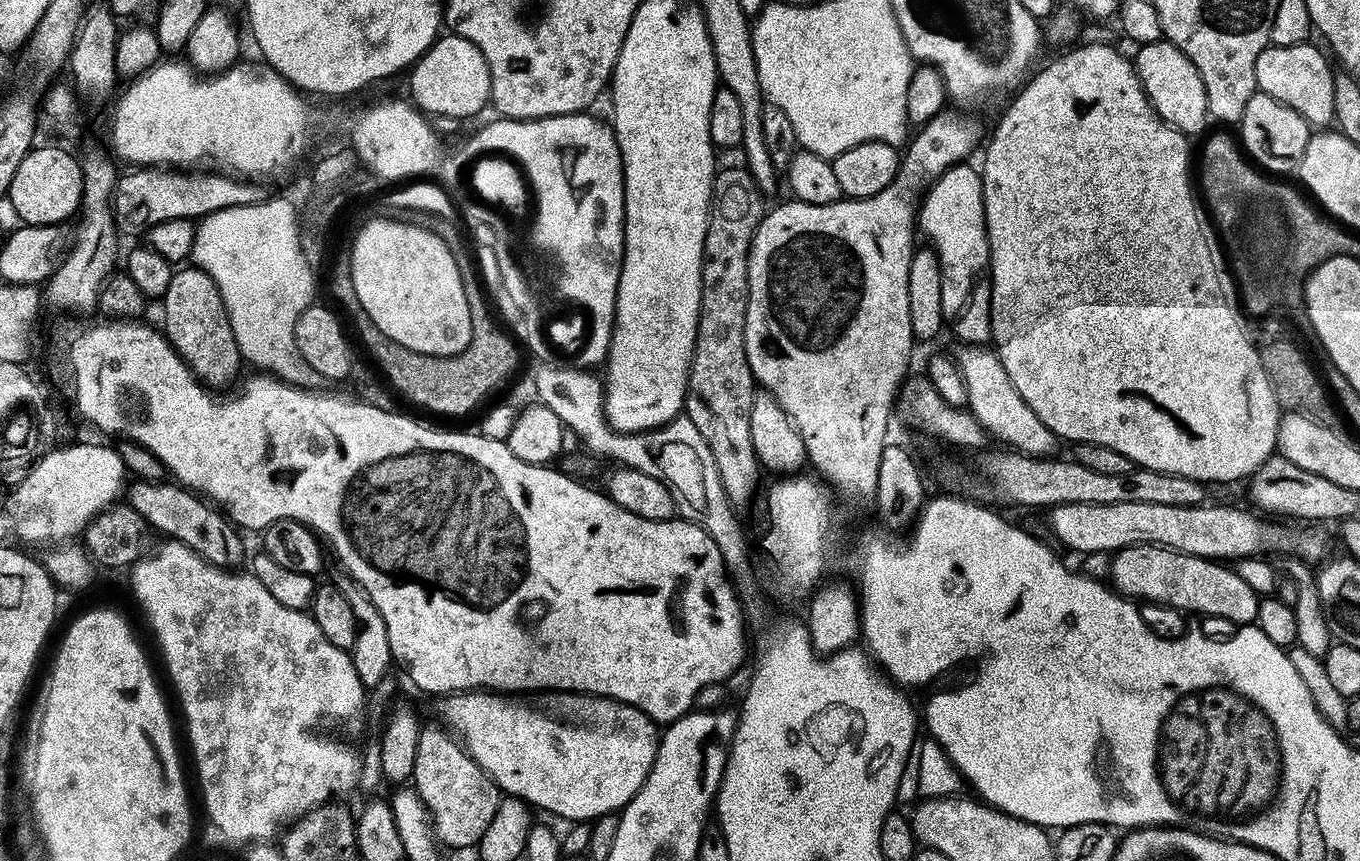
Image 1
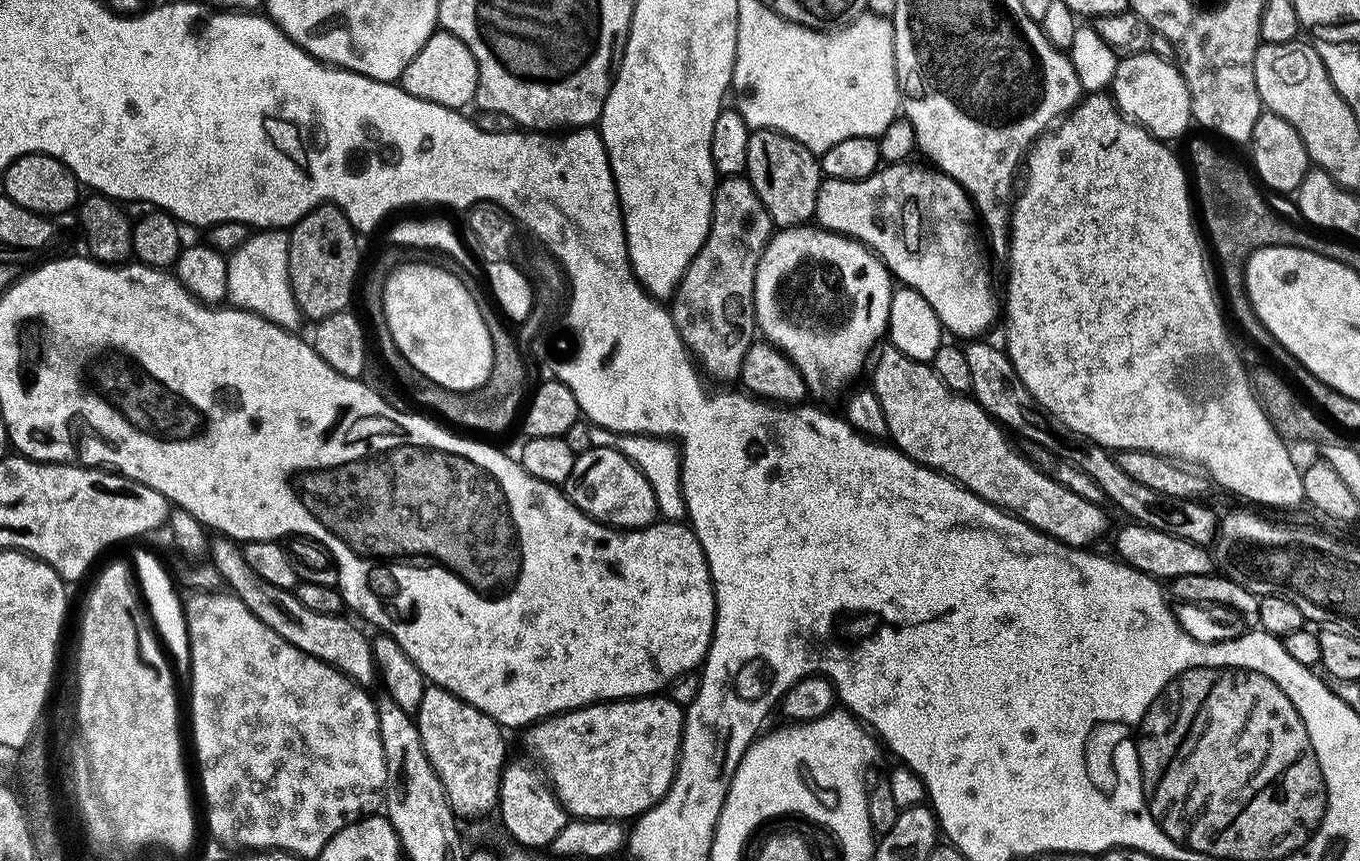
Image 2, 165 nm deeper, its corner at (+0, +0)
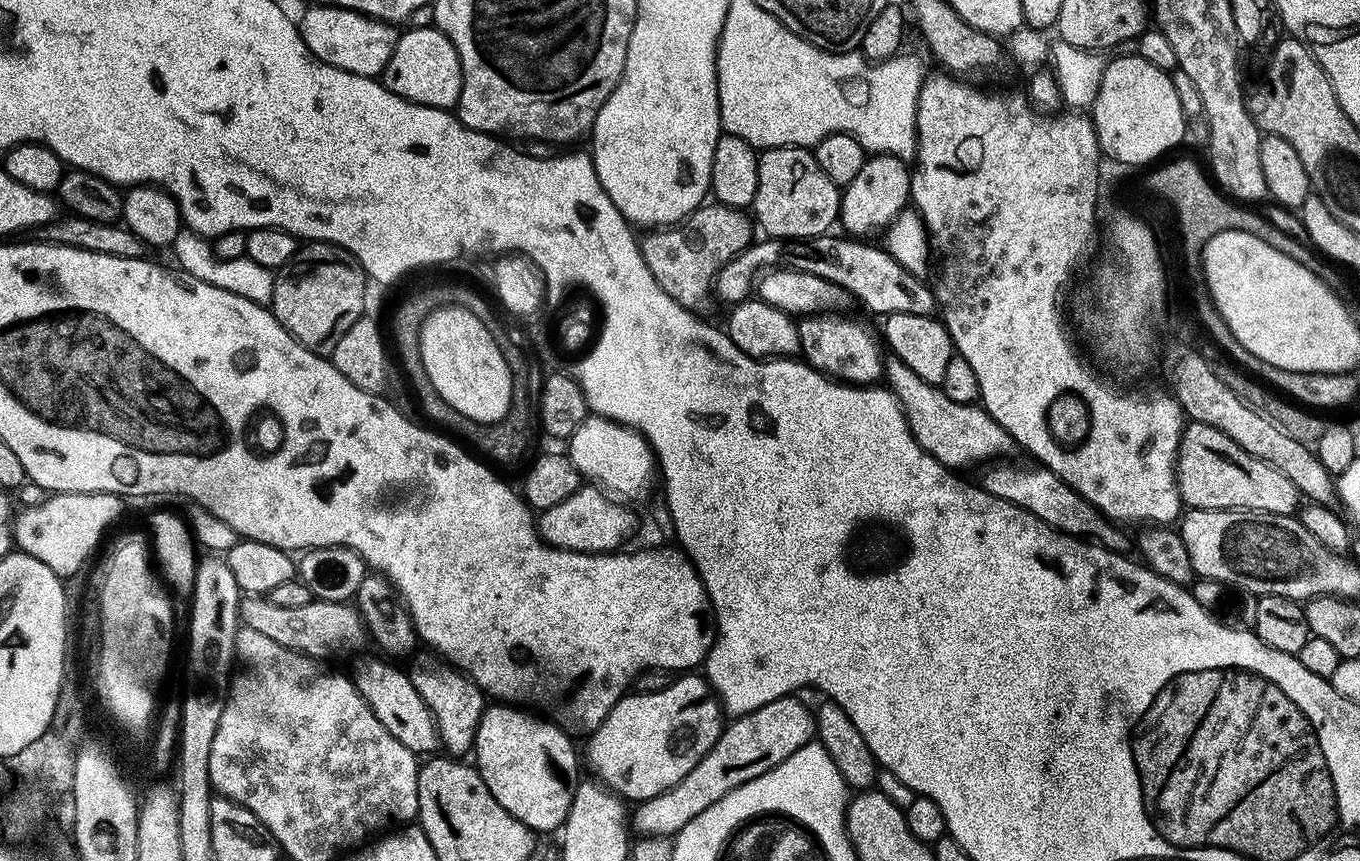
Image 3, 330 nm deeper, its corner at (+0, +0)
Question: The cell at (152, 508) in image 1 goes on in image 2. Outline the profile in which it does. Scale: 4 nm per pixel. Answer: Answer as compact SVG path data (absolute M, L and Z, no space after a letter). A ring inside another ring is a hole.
M227 538L213 539L210 544L210 561L222 574L231 595L239 598L242 606L246 606L246 610L250 610L254 618L270 626L274 634L286 638L290 646L298 646L298 650L302 650L307 656L313 656L334 666L343 676L348 676L358 685L369 686L368 684L377 683L378 673L376 659L372 653L372 642L367 635L364 637L359 623L351 624L344 614L318 614L318 610L302 606L295 591L273 586L271 582L266 582L266 578L258 578L255 570L247 565L244 549L237 541Z

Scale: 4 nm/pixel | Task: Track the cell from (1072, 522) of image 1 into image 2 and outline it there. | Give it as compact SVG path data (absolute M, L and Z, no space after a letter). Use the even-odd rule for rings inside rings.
M891 346L879 349L872 368L872 381L870 387L875 392L878 402L882 402L882 414L886 414L886 426L891 443L906 453L911 460L917 460L943 476L969 488L976 496L981 496L988 504L995 508L1003 508L1005 512L1011 512L1020 520L1025 520L1032 528L1053 536L1072 548L1087 549L1108 528L1108 516L1103 512L1101 505L1086 498L1079 497L1066 486L1052 481L1046 474L1040 473L1021 452L1015 444L1012 445L1009 433L1001 425L997 424L992 416L971 395L963 392L955 392L936 377L932 371L931 363L922 360L906 358Z

